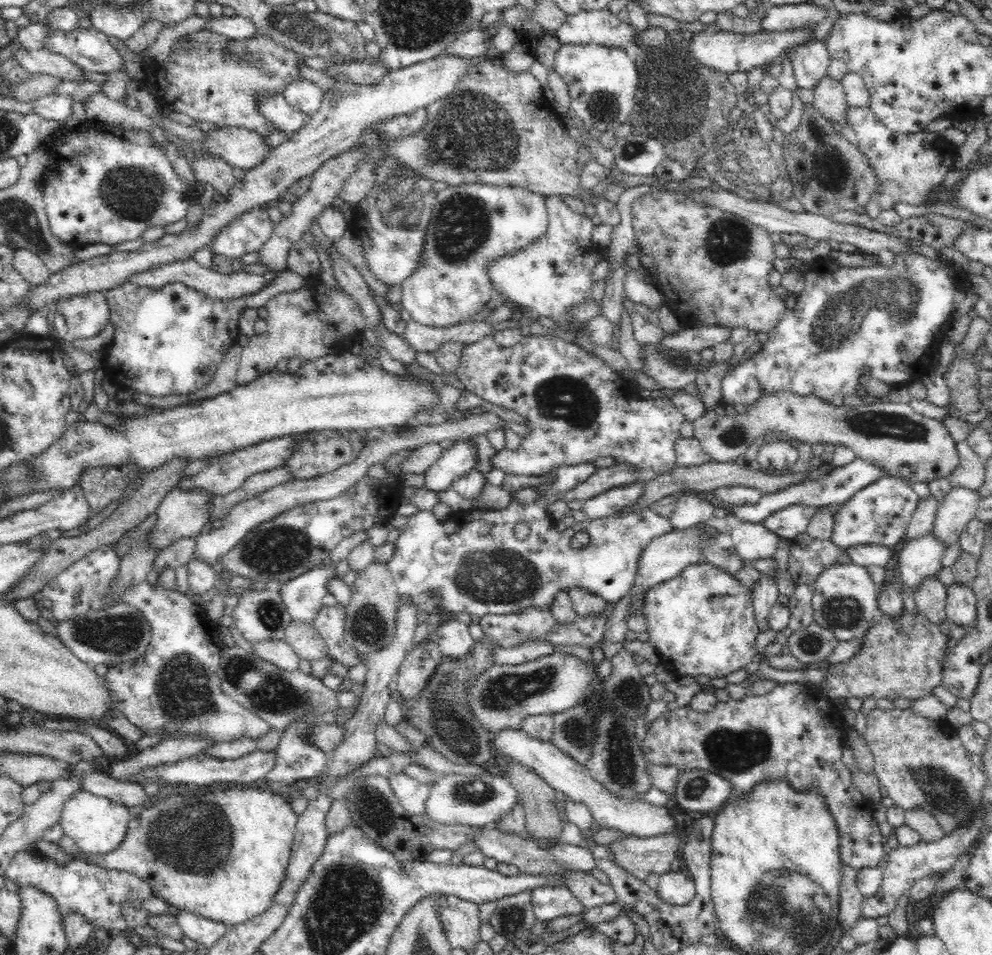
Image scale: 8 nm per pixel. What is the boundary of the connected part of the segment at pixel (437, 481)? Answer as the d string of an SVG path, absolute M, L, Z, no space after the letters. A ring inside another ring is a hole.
M468 439L454 441L450 447L442 449L440 458L424 473L426 474L426 484L424 487L436 492L448 489L456 478L465 476L468 472L475 470L477 460L478 449L476 448L476 444L470 443Z

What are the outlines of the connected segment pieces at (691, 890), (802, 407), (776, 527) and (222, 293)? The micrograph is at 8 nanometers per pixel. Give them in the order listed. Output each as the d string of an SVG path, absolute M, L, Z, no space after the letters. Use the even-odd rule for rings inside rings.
M685 869L674 872L668 870L660 875L657 894L662 900L675 905L683 905L695 896L694 880L686 874Z
M772 393L759 399L752 409L747 409L748 415L736 418L717 416L714 409L707 409L703 416L692 421L693 437L700 441L702 448L710 455L712 462L736 462L744 455L746 449L754 443L758 436L768 436L771 430L780 430L788 434L793 440L817 442L824 444L843 444L855 452L855 459L870 463L878 467L882 474L907 481L910 485L918 482L928 483L936 479L944 479L959 466L959 456L955 447L955 440L950 436L942 422L920 416L906 404L870 400L860 407L849 409L844 405L834 407L814 397L798 397L790 393Z
M796 503L773 512L763 523L768 530L789 540L799 534L806 533L808 526L810 526L810 518L814 518L820 510L825 510L836 516L840 508L842 508L842 503L824 505L823 507Z
M194 257L156 265L148 270L134 273L131 277L128 277L126 281L134 286L146 286L150 288L160 288L171 282L183 282L186 286L198 289L198 291L208 295L208 297L226 300L260 290L262 287L265 287L266 283L269 283L269 280L274 275L275 274L271 273L258 275L240 270L232 272L230 276L222 276L221 274L216 274L216 272L205 263L204 258Z

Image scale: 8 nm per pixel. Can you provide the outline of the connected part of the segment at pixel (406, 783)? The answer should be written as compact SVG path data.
M404 771L388 775L387 781L391 791L408 813L424 815L424 804L429 793L428 784L409 777Z

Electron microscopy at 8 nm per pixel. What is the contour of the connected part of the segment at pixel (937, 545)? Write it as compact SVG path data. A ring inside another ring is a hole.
M932 531L921 537L908 539L900 543L895 550L898 558L897 568L902 579L913 592L913 588L922 579L936 575L942 566L942 557L946 552L946 544L942 539L934 537Z

